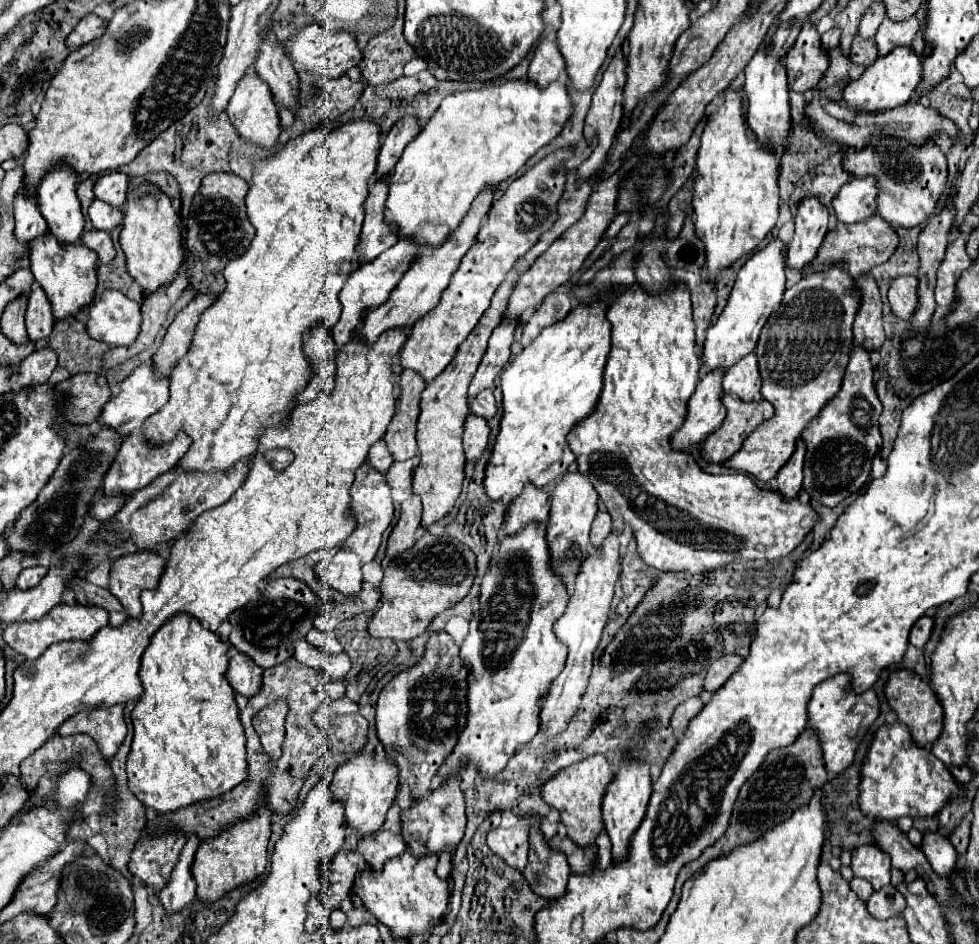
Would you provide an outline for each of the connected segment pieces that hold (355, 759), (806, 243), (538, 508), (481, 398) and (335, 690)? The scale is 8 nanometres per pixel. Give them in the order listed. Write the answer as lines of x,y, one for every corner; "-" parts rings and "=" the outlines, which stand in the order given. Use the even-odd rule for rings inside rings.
381,750
375,752
373,756
355,754
337,768
331,784
331,792
333,792
333,798
341,802
345,810
347,830
357,832
361,838
373,836
385,824
387,810
391,808
393,798
397,794
397,768
=
805,198
795,216
795,236
787,248
787,270
799,276
815,258
827,234
827,208
817,198
=
529,482
529,486
525,486
525,490
517,498
513,498
513,502
507,508
505,536
521,532
523,526
529,526
529,524
535,524
535,526
547,524
549,510
551,510
549,486
537,490
=
485,390
481,392
471,404
469,404
471,412
481,416
481,418
487,418
491,420
495,414
497,414
497,406
495,406
495,398
493,398
493,392
491,390
=
325,678
325,692
327,692
327,696
331,698
331,700
337,700
337,698
345,698
345,686
341,684
341,682
333,682
333,680
327,680

